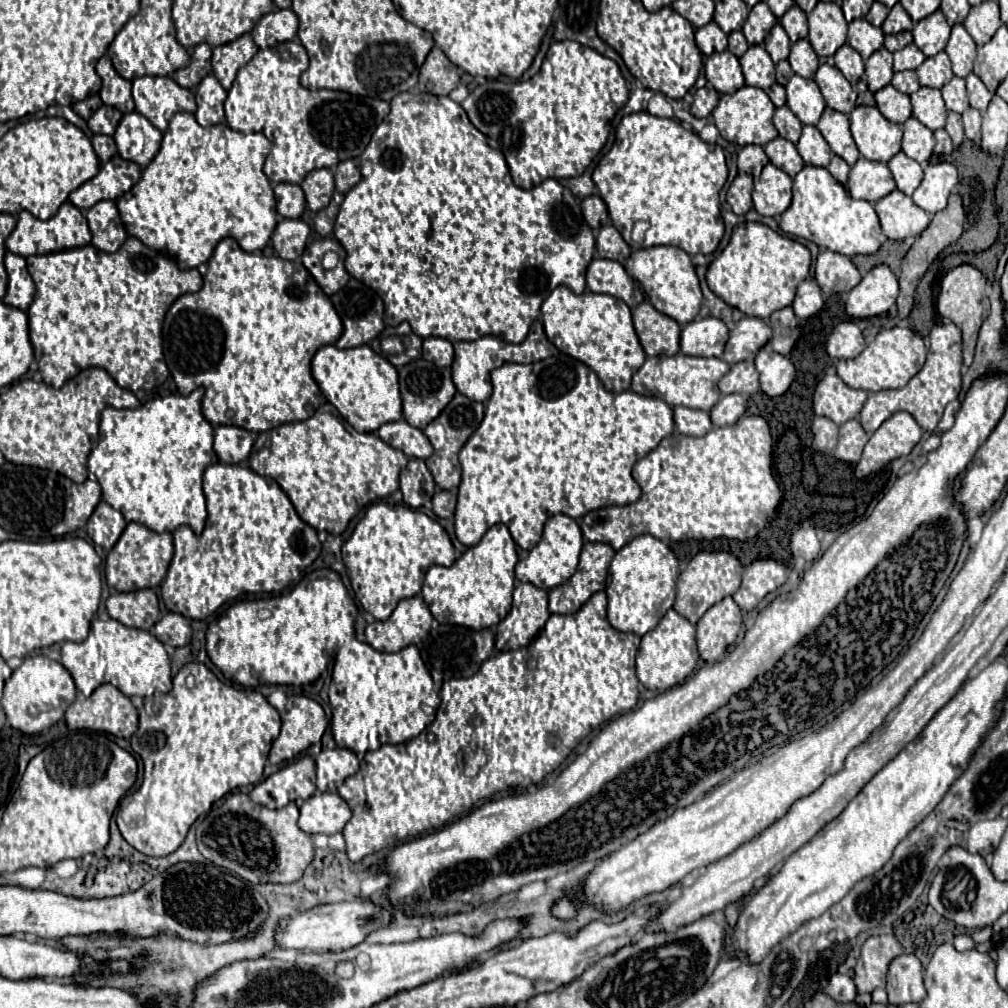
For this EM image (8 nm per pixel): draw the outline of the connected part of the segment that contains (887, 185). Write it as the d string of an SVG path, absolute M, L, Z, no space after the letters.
M860 157L856 165L850 167L846 189L854 199L866 199L870 203L876 203L878 199L892 193L896 189L896 183L886 163Z

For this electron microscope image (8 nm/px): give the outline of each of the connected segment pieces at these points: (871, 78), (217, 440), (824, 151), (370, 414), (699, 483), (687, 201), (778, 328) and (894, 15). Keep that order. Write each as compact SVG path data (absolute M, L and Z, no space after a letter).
M878 49L870 55L866 61L866 77L868 77L868 89L876 93L878 89L886 87L892 79L892 53L888 49Z
M220 425L214 431L214 451L224 463L240 463L248 459L254 439L250 431L234 425Z
M804 125L802 137L796 143L800 157L804 159L806 165L816 165L816 167L828 167L830 163L830 147L822 133L814 125Z
M334 345L320 347L312 359L312 377L316 379L324 397L360 433L378 431L380 425L402 419L402 399L398 391L396 367L368 345L352 349L338 349Z
M744 415L734 425L714 427L704 437L672 433L634 465L642 497L624 507L602 507L578 523L588 541L612 545L616 551L640 533L662 541L756 537L772 519L782 499L773 474L770 427L764 417Z
M646 111L626 115L620 121L612 149L600 159L592 173L600 197L608 205L614 227L628 243L632 243L630 233L634 223L648 221L650 229L646 231L644 247L674 245L684 249L688 255L714 253L724 235L724 221L720 221L720 189L724 187L726 177L726 159L719 145L704 143L694 131L684 129L680 121L662 119Z
M784 307L780 311L774 311L770 315L770 327L774 331L772 335L772 349L776 353L782 353L782 355L788 355L800 335L800 329L798 329L798 319L792 311L792 307Z
M896 3L890 9L890 15L882 23L884 33L900 33L900 31L912 31L912 29L914 29L914 21L910 19L910 15L904 11L900 3Z

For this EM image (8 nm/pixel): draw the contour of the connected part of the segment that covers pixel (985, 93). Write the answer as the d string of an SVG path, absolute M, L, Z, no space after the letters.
M970 73L966 77L966 87L968 87L968 99L970 99L970 105L978 111L984 111L992 99L992 93L986 89L986 85L982 83L982 79L974 73Z

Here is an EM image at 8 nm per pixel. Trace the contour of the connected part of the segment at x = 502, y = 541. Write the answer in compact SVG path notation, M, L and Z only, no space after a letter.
M492 525L480 543L470 547L454 565L428 569L422 583L422 597L438 623L464 625L470 629L488 629L502 621L512 607L514 567L518 561L516 543L506 525Z

